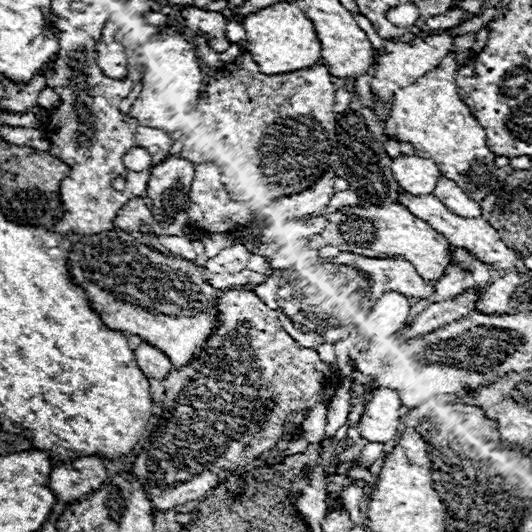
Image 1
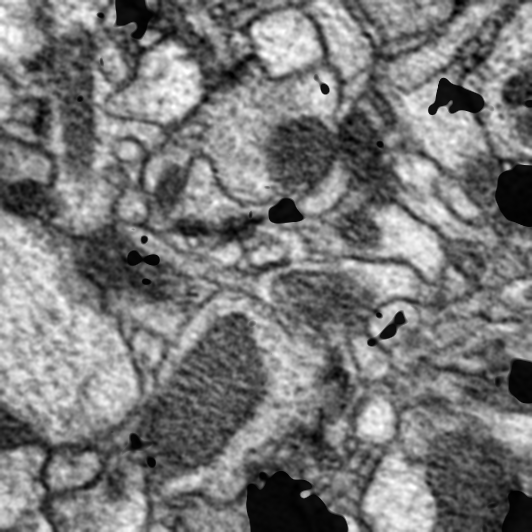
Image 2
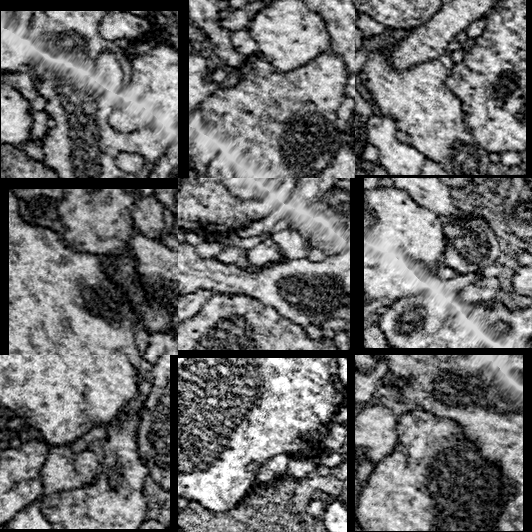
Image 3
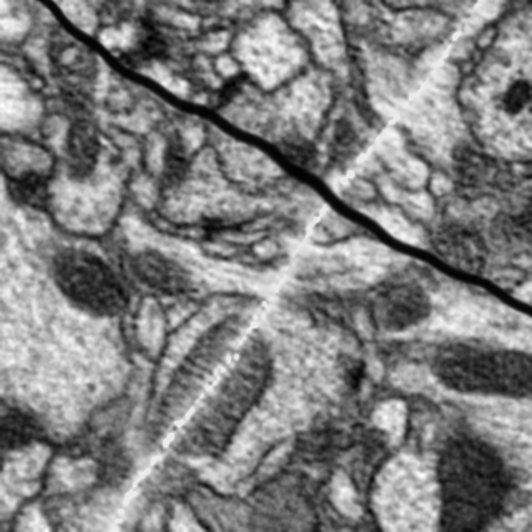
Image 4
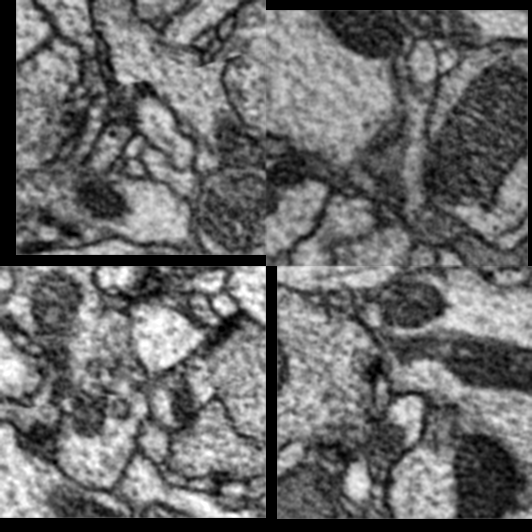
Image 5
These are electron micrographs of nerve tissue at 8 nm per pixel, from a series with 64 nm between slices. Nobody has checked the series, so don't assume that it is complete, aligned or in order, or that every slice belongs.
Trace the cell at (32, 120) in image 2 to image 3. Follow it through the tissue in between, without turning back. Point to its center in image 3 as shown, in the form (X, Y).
(41, 118)

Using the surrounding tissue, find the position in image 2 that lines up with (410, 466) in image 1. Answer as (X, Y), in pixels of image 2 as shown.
(405, 460)

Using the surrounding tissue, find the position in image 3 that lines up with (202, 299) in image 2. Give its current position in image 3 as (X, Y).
(203, 298)

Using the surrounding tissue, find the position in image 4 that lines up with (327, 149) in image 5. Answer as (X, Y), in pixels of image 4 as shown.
(52, 409)

